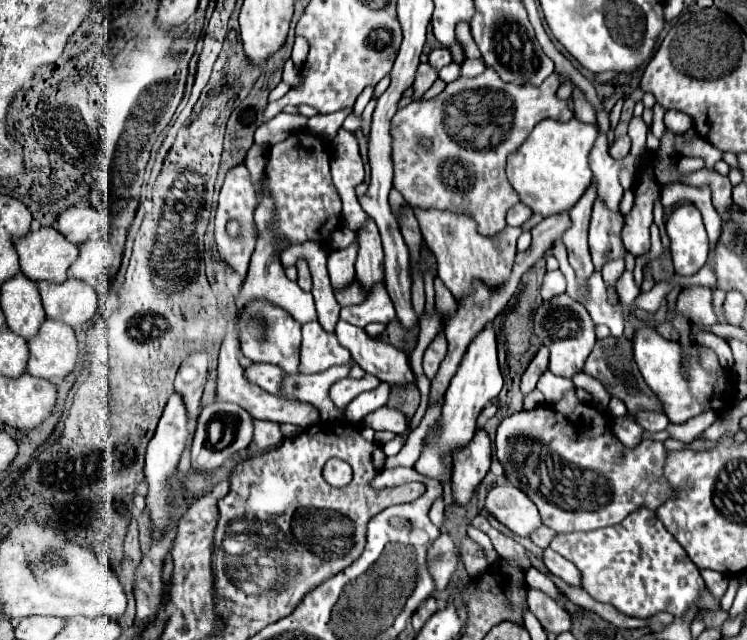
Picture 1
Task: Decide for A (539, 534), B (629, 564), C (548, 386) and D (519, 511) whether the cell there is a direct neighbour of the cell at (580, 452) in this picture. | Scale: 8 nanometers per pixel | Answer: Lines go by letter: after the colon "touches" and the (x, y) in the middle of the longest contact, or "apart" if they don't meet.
A: touches (549, 527)
B: touches (607, 526)
C: touches (560, 397)
D: touches (530, 500)

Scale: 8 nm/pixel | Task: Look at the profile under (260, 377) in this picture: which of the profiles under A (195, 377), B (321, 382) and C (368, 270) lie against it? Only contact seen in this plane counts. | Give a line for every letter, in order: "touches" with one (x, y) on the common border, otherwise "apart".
A: apart
B: touches (284, 391)
C: apart

